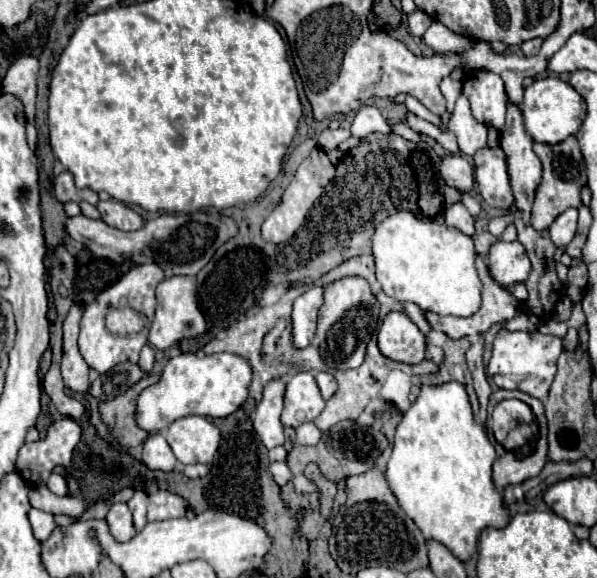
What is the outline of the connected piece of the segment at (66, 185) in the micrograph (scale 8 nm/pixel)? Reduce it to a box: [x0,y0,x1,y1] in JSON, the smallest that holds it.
[54,172,98,206]

